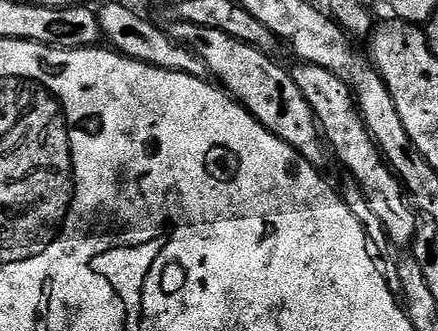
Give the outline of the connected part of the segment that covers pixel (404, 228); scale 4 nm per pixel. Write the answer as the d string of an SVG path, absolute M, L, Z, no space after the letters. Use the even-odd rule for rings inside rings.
M299 62L290 67L293 84L301 88L309 108L313 108L315 119L319 121L321 133L329 147L330 153L339 157L339 162L348 170L350 177L360 186L361 192L367 197L369 208L377 214L387 229L388 235L396 244L414 243L415 233L419 227L417 211L403 183L395 171L387 165L378 146L367 131L363 115L351 90L339 79L339 75L329 72L329 68L321 68L317 64Z

